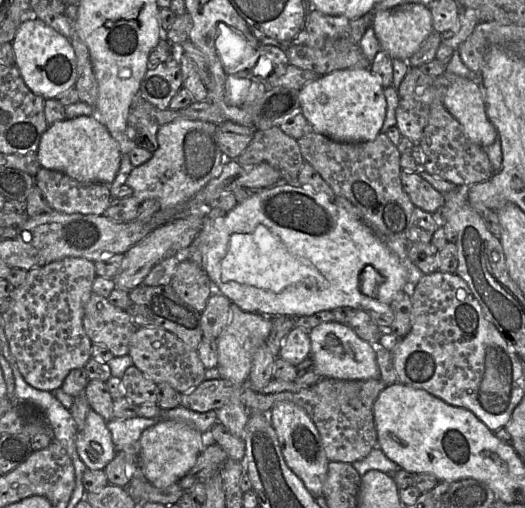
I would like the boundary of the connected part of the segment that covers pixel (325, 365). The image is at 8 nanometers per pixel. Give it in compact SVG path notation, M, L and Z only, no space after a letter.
M325 322L309 331L313 368L322 378L368 380L380 378L376 345L361 339L347 324Z

